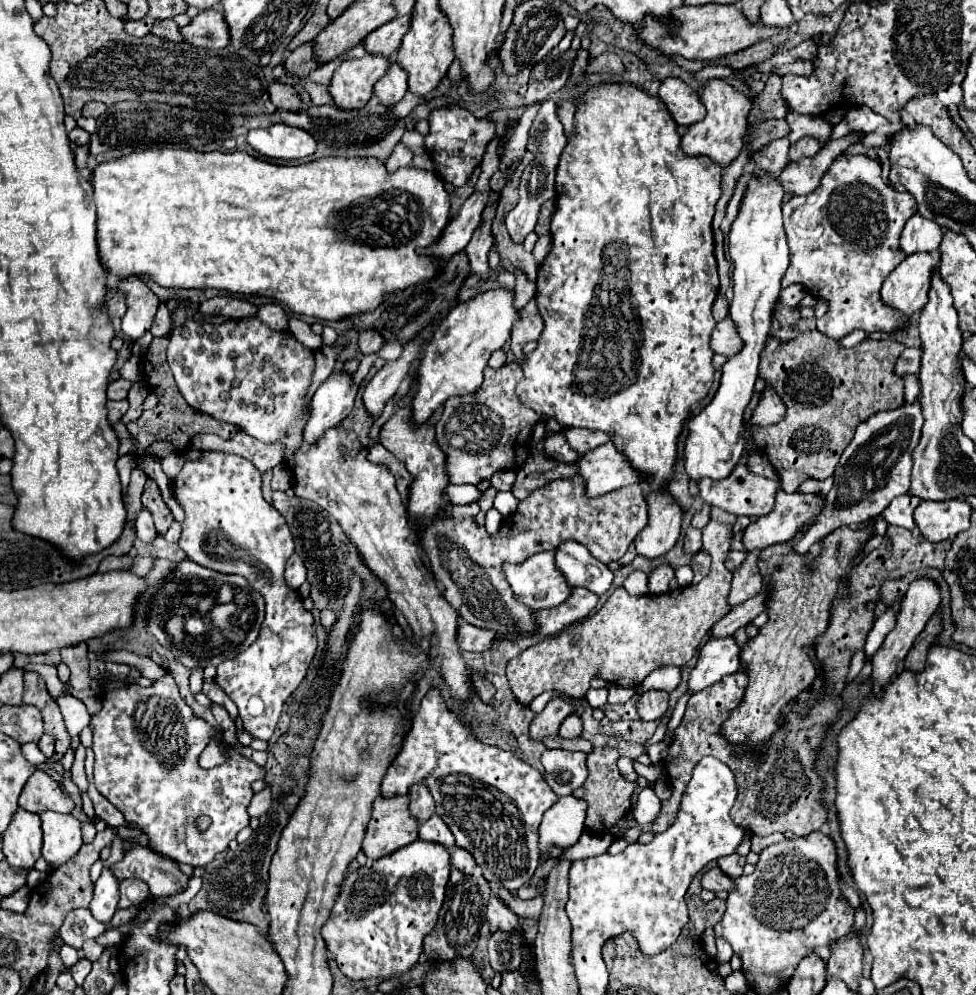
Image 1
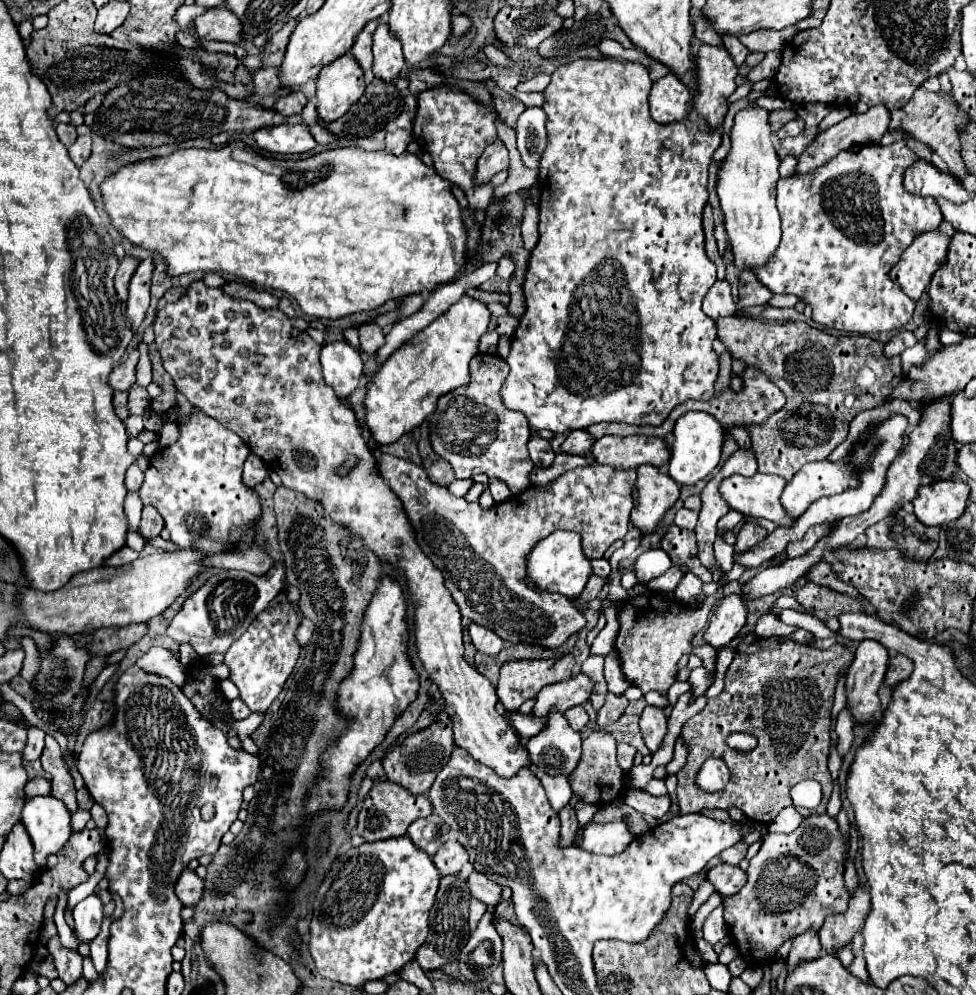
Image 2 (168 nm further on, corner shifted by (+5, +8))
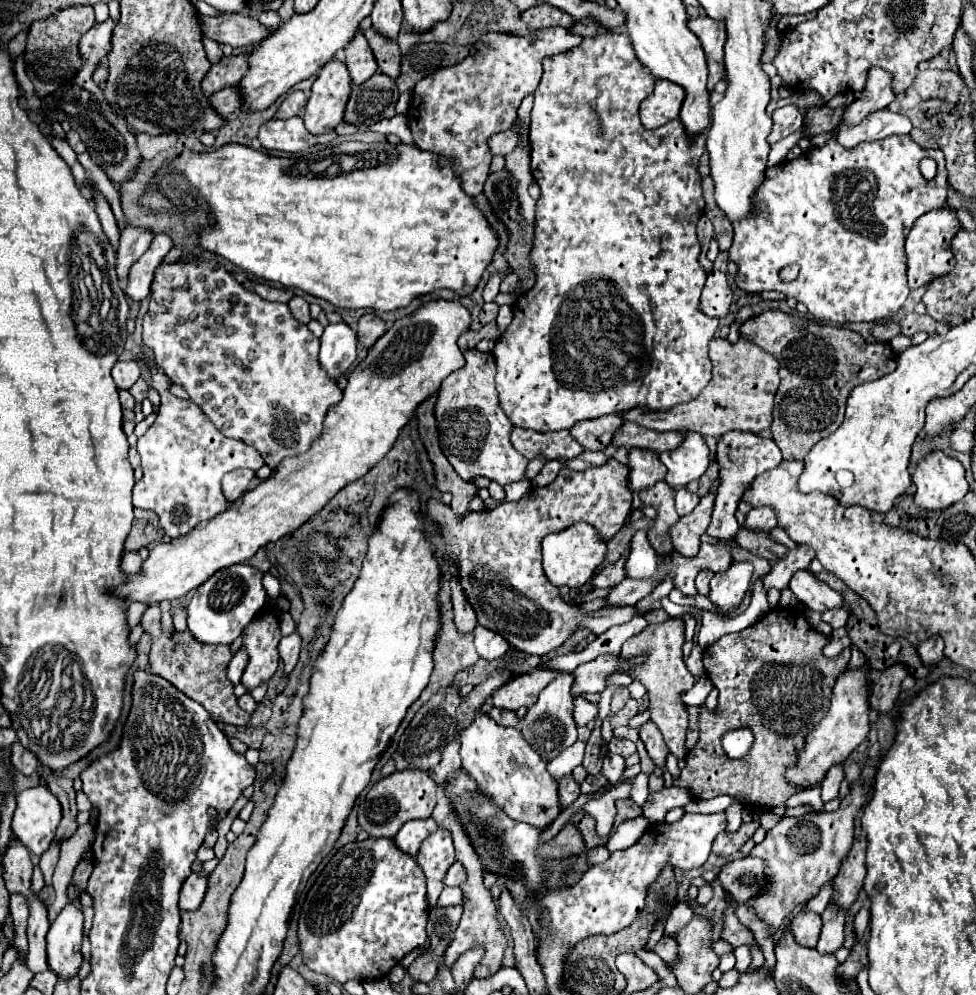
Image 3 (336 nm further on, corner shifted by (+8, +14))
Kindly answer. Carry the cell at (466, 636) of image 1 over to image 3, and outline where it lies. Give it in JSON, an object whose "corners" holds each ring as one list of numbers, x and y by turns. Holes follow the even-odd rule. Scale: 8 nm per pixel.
{"corners":[[480,624,474,628,474,646,476,646,478,654,486,660,496,660,496,658,504,656,510,648,510,644,500,634,496,634]]}

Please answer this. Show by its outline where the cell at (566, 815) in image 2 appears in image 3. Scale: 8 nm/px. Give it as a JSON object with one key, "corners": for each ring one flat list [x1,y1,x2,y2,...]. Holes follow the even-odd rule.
{"corners":[[566,776,558,784,558,796,560,796,560,808,566,810,574,804,574,800,580,796,580,786,574,782,572,776]]}

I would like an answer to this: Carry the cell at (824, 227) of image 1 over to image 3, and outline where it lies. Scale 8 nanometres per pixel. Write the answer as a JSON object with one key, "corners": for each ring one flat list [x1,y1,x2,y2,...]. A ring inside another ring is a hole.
{"corners":[[888,136,876,142,862,142,854,148,844,148,834,140,828,140,824,146,814,146,808,152,804,152,802,156,798,156,796,160,786,160,778,166,768,168,768,180,764,182,764,188,760,188,760,192,756,192,756,200,760,200,760,204,766,206,764,212,760,212,760,216,756,216,756,220,740,220,740,224,734,224,734,234,736,240,732,242,730,248,730,260,734,264,738,264,738,276,736,276,736,284,738,288,746,290,746,292,754,292,760,294,764,290,774,290,774,292,782,292,786,296,796,298,798,302,806,304,808,312,824,322,832,322,832,324,846,324,846,322,878,322,878,320,888,320,892,318,902,304,906,302,910,290,906,284,906,264,904,264,904,240,906,240,906,232,914,226,914,222,930,212,930,210,940,210,946,202,946,190,948,190,948,174,946,174,946,166,944,166,944,154,940,150,924,150,920,148,910,136],[922,158,932,158,938,164,938,172,934,176,934,180,926,180,920,172,920,160],[788,264,798,264,800,266,800,276,794,282,782,282,778,272,788,266]]}

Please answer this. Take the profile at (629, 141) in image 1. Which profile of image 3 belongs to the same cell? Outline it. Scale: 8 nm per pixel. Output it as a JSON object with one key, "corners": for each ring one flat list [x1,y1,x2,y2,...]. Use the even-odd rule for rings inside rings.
{"corners":[[602,32,592,38,584,38,580,46,544,58,544,74,534,92,534,108,530,122,530,148,532,148,532,176,542,190,540,200,536,202,536,230,534,244,530,252,530,264,536,274,536,284,526,294,520,294,512,304,514,318,504,334,496,340,494,358,496,358,496,390,500,396,500,408,512,420,514,426,532,428,536,432,550,430,568,430,580,420,592,420,606,414,616,414,622,410,632,410,644,406,648,410,668,410,676,404,690,402,696,398,704,386,710,382,712,362,708,358,708,344,718,330,718,318,710,318,700,310,700,294,706,282,706,270,700,266,700,242,696,238,696,222,704,212,704,198,700,188,698,162,704,154,706,132,710,126,690,136,684,124,676,118,674,124,664,124,656,130,646,130,640,122,640,104,654,90,656,78,648,68,636,58,628,34]]}

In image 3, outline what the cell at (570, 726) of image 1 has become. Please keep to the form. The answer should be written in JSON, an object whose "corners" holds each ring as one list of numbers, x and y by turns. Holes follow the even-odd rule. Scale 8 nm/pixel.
{"corners":[[574,698,574,720,576,720,576,726,586,726,588,722,594,720,594,716,598,714,598,708,594,704,590,704,588,700,584,698]]}

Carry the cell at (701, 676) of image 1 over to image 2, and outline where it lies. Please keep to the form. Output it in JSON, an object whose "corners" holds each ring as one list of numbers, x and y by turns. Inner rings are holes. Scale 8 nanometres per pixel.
{"corners":[[741,594,725,596,723,602,719,602,719,606,715,606,715,610,711,612,711,622,705,632,707,644,719,648,731,642,745,626,745,620,747,620,747,608,743,596]]}

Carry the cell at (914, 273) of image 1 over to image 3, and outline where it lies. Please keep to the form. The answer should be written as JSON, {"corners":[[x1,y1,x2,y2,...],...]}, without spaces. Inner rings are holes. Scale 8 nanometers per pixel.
{"corners":[[932,210,916,220,912,226,908,238,906,238,906,266,908,266,908,286,910,290,916,290,920,286,926,286,932,278,942,276,944,272,952,270,954,256,950,250,950,240,952,236,960,230,960,222,954,212,948,210]]}

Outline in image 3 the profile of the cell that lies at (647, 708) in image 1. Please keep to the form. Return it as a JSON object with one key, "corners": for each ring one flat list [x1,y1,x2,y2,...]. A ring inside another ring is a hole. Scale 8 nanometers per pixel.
{"corners":[[648,720,640,726,640,738,642,738,650,758,654,760,654,764,662,766,666,760,666,754,668,754,668,746,664,744,664,738,660,736,660,730,656,728,656,724,652,724,652,720]]}

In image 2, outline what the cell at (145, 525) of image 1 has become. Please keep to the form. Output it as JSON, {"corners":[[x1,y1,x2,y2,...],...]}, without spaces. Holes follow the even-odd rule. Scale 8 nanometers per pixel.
{"corners":[[133,462,133,464,129,466,129,470,127,470,125,486,127,486,129,492,137,492,141,484,143,484,143,472,141,472,141,468,137,466,137,462]]}

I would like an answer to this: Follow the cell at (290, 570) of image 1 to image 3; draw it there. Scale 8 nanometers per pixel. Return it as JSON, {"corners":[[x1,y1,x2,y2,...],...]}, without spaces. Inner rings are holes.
{"corners":[[236,564,218,570,212,578,198,586,186,608,188,630,192,636,204,644,232,644,244,626,262,610,268,598,262,586,262,576,264,572,250,564]]}

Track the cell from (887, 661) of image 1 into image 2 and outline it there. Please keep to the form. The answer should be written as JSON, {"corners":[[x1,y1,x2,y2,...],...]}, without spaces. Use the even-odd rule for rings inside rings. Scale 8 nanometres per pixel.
{"corners":[[863,640,855,650,855,660,849,666,845,680,845,708,851,710,851,716,857,724,871,722,873,712,881,708,877,690,885,678,887,658,887,648,875,640]]}

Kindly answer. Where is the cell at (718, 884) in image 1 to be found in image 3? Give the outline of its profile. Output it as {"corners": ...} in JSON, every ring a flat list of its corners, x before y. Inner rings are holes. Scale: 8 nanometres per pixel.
{"corners":[[740,858,724,864,718,872,718,880,726,892,730,892,736,900,746,902,754,894,758,894,764,886,764,862,760,858]]}

